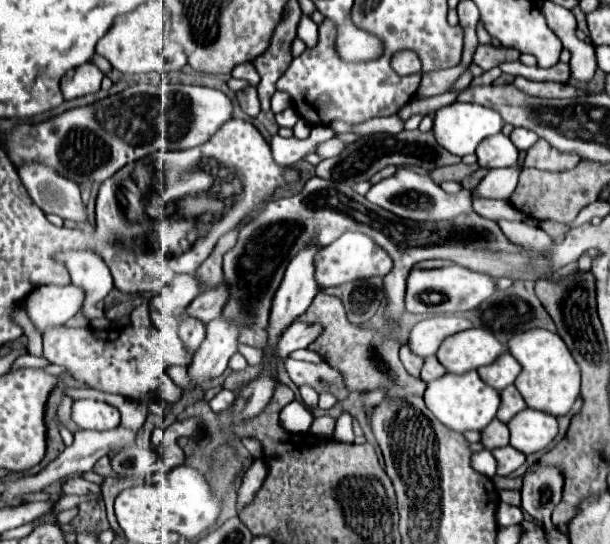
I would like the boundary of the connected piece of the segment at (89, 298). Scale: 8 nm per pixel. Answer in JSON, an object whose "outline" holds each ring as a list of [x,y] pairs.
{"outline":[[[79,250],[65,252],[57,258],[69,268],[71,282],[85,292],[85,300],[81,306],[85,318],[93,320],[103,316],[103,312],[97,308],[97,302],[113,290],[113,276],[101,256],[91,250]]]}

